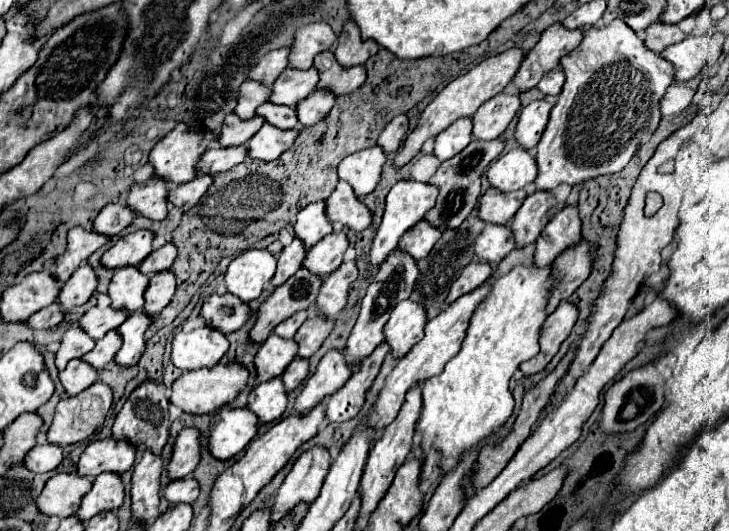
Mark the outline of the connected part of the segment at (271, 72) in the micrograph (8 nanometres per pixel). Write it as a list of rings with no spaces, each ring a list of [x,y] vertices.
[[[288,48],[272,50],[248,72],[248,80],[256,80],[264,86],[270,86],[286,66],[288,66]]]

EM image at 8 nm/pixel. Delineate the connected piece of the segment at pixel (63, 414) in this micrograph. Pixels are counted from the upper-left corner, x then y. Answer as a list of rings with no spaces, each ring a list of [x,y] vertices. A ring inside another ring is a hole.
[[[94,382],[90,388],[86,388],[84,392],[72,396],[72,398],[68,398],[68,396],[62,398],[56,406],[54,420],[46,432],[48,442],[66,446],[66,444],[76,444],[76,442],[86,440],[104,424],[104,418],[106,418],[110,406],[112,406],[112,390],[102,382]]]

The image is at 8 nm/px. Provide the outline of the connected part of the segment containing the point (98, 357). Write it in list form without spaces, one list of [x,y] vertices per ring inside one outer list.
[[[112,330],[108,334],[104,334],[104,338],[96,340],[96,346],[88,354],[84,354],[80,360],[88,362],[96,370],[102,370],[102,366],[112,362],[118,348],[120,348],[120,336],[116,334],[116,330]]]

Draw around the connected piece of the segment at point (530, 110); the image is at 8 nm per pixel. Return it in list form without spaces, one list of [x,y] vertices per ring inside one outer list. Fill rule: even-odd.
[[[536,100],[522,108],[514,130],[514,138],[520,148],[532,150],[536,146],[536,142],[540,140],[540,134],[544,132],[544,126],[548,124],[550,110],[552,110],[552,104],[548,104],[546,100]]]

